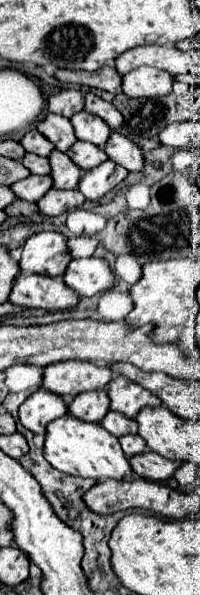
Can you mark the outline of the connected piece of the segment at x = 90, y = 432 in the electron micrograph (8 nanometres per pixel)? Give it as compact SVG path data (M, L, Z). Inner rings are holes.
M71 415L55 419L47 425L43 455L55 469L67 475L121 481L133 473L117 437L105 431L99 423L83 423L81 419L75 419Z

